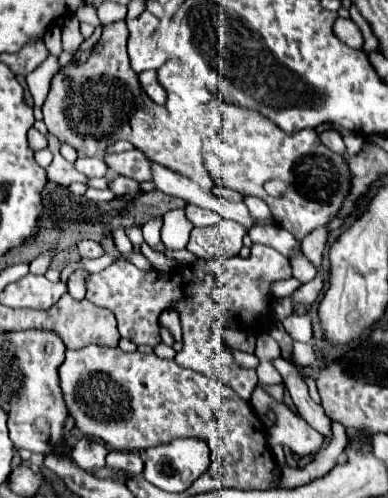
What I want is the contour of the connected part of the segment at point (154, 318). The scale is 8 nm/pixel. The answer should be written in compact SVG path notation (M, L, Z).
M253 244L249 258L235 256L225 262L197 258L185 266L183 272L161 272L155 270L155 266L151 266L151 270L139 270L129 262L117 260L99 274L89 276L87 300L95 306L113 310L123 338L137 346L147 344L151 348L161 342L161 312L173 308L179 314L185 332L185 342L175 362L183 368L219 378L219 382L233 388L243 400L249 400L257 386L257 376L255 370L245 370L235 364L233 352L223 338L225 322L237 320L247 332L251 332L251 318L265 322L263 318L269 314L269 304L273 300L271 284L291 276L291 264L285 256L269 246Z

